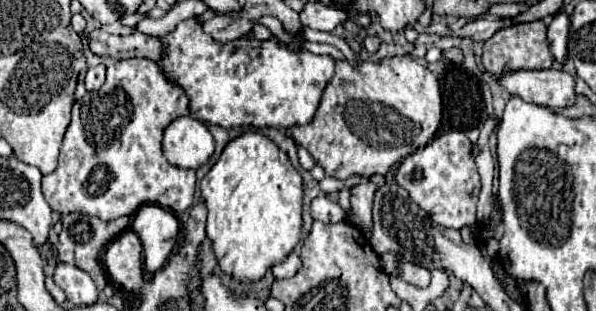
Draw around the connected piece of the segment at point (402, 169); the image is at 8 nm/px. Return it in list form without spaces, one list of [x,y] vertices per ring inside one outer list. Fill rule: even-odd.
[[[445,132],[435,136],[425,148],[405,156],[395,174],[395,182],[407,190],[413,202],[417,202],[417,206],[421,206],[437,224],[455,230],[475,224],[481,180],[473,160],[473,144],[465,132]]]

